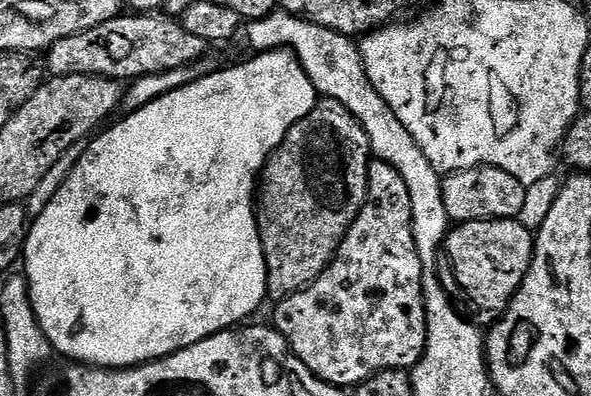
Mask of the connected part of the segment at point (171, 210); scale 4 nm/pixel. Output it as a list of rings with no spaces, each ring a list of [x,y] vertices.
[[[282,49],[282,50],[279,50],[279,51],[262,51],[262,52],[260,52],[260,53],[257,53],[257,54],[254,54],[254,55],[253,55],[253,56],[252,56],[252,57],[253,57],[253,58],[254,58],[254,59],[249,59],[249,60],[247,60],[247,61],[246,61],[246,63],[241,63],[241,64],[239,64],[239,65],[238,65],[238,67],[229,67],[229,68],[227,68],[227,69],[226,69],[226,71],[217,71],[217,72],[215,72],[215,73],[214,73],[214,75],[209,75],[209,76],[207,76],[207,77],[206,77],[206,79],[205,79],[205,76],[204,76],[204,77],[201,77],[201,78],[198,78],[198,80],[197,80],[197,82],[195,82],[195,83],[190,83],[190,84],[189,84],[189,86],[187,86],[187,87],[181,87],[181,88],[180,88],[180,90],[178,90],[178,91],[172,91],[172,93],[170,93],[170,94],[169,94],[169,95],[165,95],[165,96],[164,96],[164,97],[163,97],[163,98],[162,98],[162,99],[157,99],[157,100],[156,100],[156,101],[155,101],[155,102],[153,102],[153,103],[149,103],[149,104],[147,104],[147,105],[146,105],[146,106],[145,106],[145,107],[140,107],[140,108],[138,108],[138,109],[137,109],[137,110],[134,110],[134,111],[133,111],[133,112],[132,112],[132,113],[133,113],[133,114],[134,114],[134,115],[129,115],[129,116],[127,116],[127,117],[126,117],[126,119],[125,119],[125,120],[123,120],[123,121],[122,121],[122,123],[121,123],[121,124],[119,124],[119,125],[118,125],[118,127],[117,127],[117,128],[115,128],[115,129],[114,129],[114,131],[113,131],[113,132],[111,132],[111,133],[110,133],[110,135],[105,135],[105,136],[103,136],[103,137],[102,137],[102,139],[101,139],[101,148],[99,148],[99,149],[98,149],[98,151],[97,151],[97,152],[95,152],[95,153],[94,153],[94,155],[93,155],[93,156],[91,156],[91,157],[90,157],[90,159],[89,159],[89,160],[87,160],[87,161],[86,161],[86,163],[85,163],[85,164],[83,164],[83,165],[82,165],[82,167],[81,167],[81,172],[77,172],[77,171],[73,171],[73,172],[71,172],[71,173],[70,173],[70,175],[69,175],[69,180],[67,180],[67,181],[66,181],[66,183],[65,183],[65,184],[63,184],[63,185],[62,185],[62,187],[61,187],[61,189],[60,189],[60,190],[59,190],[59,191],[58,191],[58,193],[57,193],[57,196],[55,196],[55,197],[54,197],[54,199],[53,199],[53,204],[51,204],[51,205],[50,205],[50,207],[49,207],[49,208],[47,208],[47,209],[46,209],[46,211],[45,211],[45,212],[43,212],[43,213],[42,213],[42,215],[41,215],[41,216],[39,216],[39,217],[38,217],[38,219],[37,219],[37,216],[36,216],[36,219],[35,219],[35,222],[34,222],[34,223],[33,223],[33,224],[32,224],[32,227],[31,227],[31,230],[30,230],[30,233],[29,233],[29,242],[28,242],[28,243],[26,243],[26,244],[25,244],[25,258],[24,258],[24,260],[23,260],[23,268],[24,268],[24,267],[25,267],[25,270],[23,270],[23,271],[24,271],[24,274],[25,274],[25,275],[26,275],[26,276],[27,276],[27,278],[28,278],[28,282],[29,282],[29,297],[30,297],[30,301],[31,301],[31,303],[32,303],[32,309],[33,309],[33,314],[34,314],[34,315],[36,315],[36,319],[37,319],[37,323],[38,323],[38,325],[40,325],[40,327],[41,327],[41,329],[42,329],[42,331],[43,331],[43,333],[44,333],[44,334],[45,334],[45,335],[46,335],[46,337],[47,337],[47,338],[48,338],[48,339],[49,339],[49,343],[50,343],[50,345],[51,345],[51,346],[52,346],[52,347],[53,347],[53,349],[54,349],[54,352],[56,352],[56,354],[57,354],[57,355],[58,355],[58,356],[60,356],[60,354],[61,354],[61,355],[66,355],[66,357],[67,357],[67,358],[69,358],[69,359],[73,359],[73,360],[69,360],[69,361],[76,361],[76,362],[77,362],[77,363],[78,363],[78,364],[81,364],[81,365],[88,365],[88,366],[90,366],[90,367],[99,367],[99,368],[102,368],[102,369],[128,369],[128,368],[131,368],[131,367],[139,367],[139,366],[141,366],[141,364],[143,364],[143,363],[151,363],[151,362],[153,362],[153,360],[155,360],[155,359],[166,359],[166,358],[167,358],[167,357],[168,357],[168,355],[173,355],[173,354],[174,354],[174,353],[175,353],[175,352],[177,352],[177,351],[182,351],[182,350],[183,350],[183,349],[187,349],[187,348],[188,348],[188,347],[190,347],[190,346],[191,346],[191,345],[195,345],[195,344],[196,344],[196,343],[198,343],[198,342],[199,342],[199,341],[203,341],[203,340],[204,340],[204,339],[210,339],[210,338],[211,338],[211,336],[213,336],[213,335],[218,335],[218,334],[219,334],[219,332],[220,332],[220,331],[227,331],[227,330],[230,330],[230,329],[233,329],[233,328],[236,328],[236,327],[237,327],[237,326],[238,326],[238,325],[241,325],[241,324],[244,324],[244,323],[245,323],[245,322],[246,322],[246,320],[248,320],[248,319],[245,319],[245,318],[247,318],[247,317],[248,317],[248,315],[253,315],[253,314],[255,314],[255,313],[256,313],[256,311],[257,311],[257,306],[259,306],[259,305],[260,305],[260,303],[261,303],[261,302],[263,302],[263,301],[264,301],[264,302],[266,302],[266,299],[267,299],[267,292],[268,292],[268,290],[269,290],[269,268],[268,268],[268,267],[266,267],[266,265],[265,265],[265,250],[264,250],[264,249],[263,249],[263,245],[262,245],[262,244],[261,244],[261,229],[260,229],[260,227],[258,227],[258,225],[257,225],[257,212],[256,212],[256,210],[255,210],[255,192],[256,192],[256,191],[257,191],[257,190],[258,190],[258,187],[259,187],[259,176],[260,176],[260,174],[261,174],[261,172],[262,172],[262,171],[264,171],[264,169],[265,169],[265,165],[266,165],[266,163],[268,163],[268,162],[269,162],[269,157],[270,157],[270,155],[272,155],[272,154],[273,154],[273,152],[274,152],[274,151],[276,151],[276,150],[277,150],[277,148],[278,148],[278,147],[280,147],[280,146],[281,146],[281,142],[282,142],[282,141],[283,141],[283,140],[285,140],[285,135],[286,135],[286,134],[288,134],[288,132],[289,132],[289,130],[291,130],[291,129],[292,129],[292,128],[293,128],[293,127],[294,127],[294,125],[295,125],[295,124],[297,124],[297,122],[298,122],[298,121],[299,121],[299,120],[300,120],[300,119],[302,119],[302,118],[303,118],[303,117],[307,117],[307,116],[308,116],[308,115],[309,115],[309,114],[310,114],[310,113],[311,113],[311,109],[312,109],[312,108],[313,108],[313,106],[315,106],[315,104],[316,104],[316,103],[317,103],[317,101],[318,101],[318,98],[319,98],[319,96],[318,96],[318,93],[317,93],[317,90],[316,90],[316,89],[315,89],[315,85],[314,85],[314,84],[313,84],[313,83],[312,83],[312,82],[311,82],[311,80],[310,80],[310,79],[309,79],[309,78],[308,78],[308,77],[307,77],[307,73],[306,73],[306,72],[305,72],[305,70],[304,70],[304,69],[303,69],[303,65],[302,65],[302,64],[301,64],[301,62],[300,62],[300,61],[299,61],[299,60],[297,60],[297,56],[296,56],[296,55],[294,55],[294,54],[293,54],[293,52],[292,52],[292,51],[290,51],[290,50],[288,50],[288,49]]]

